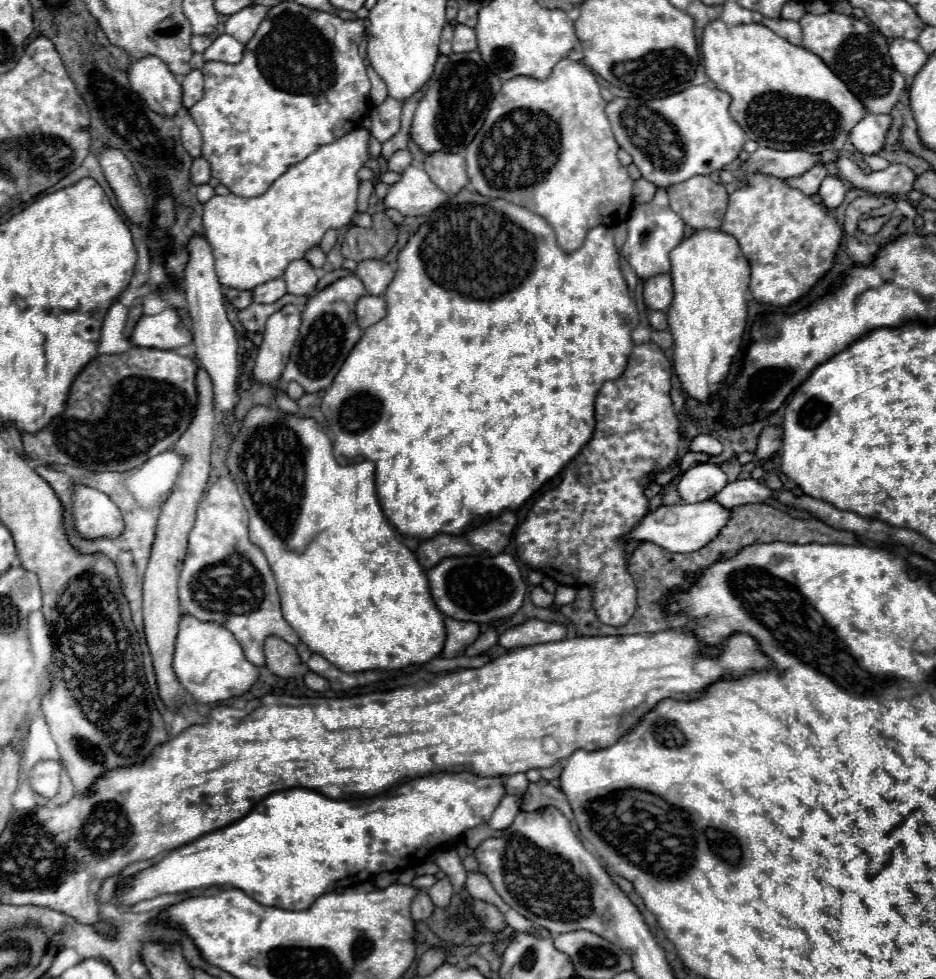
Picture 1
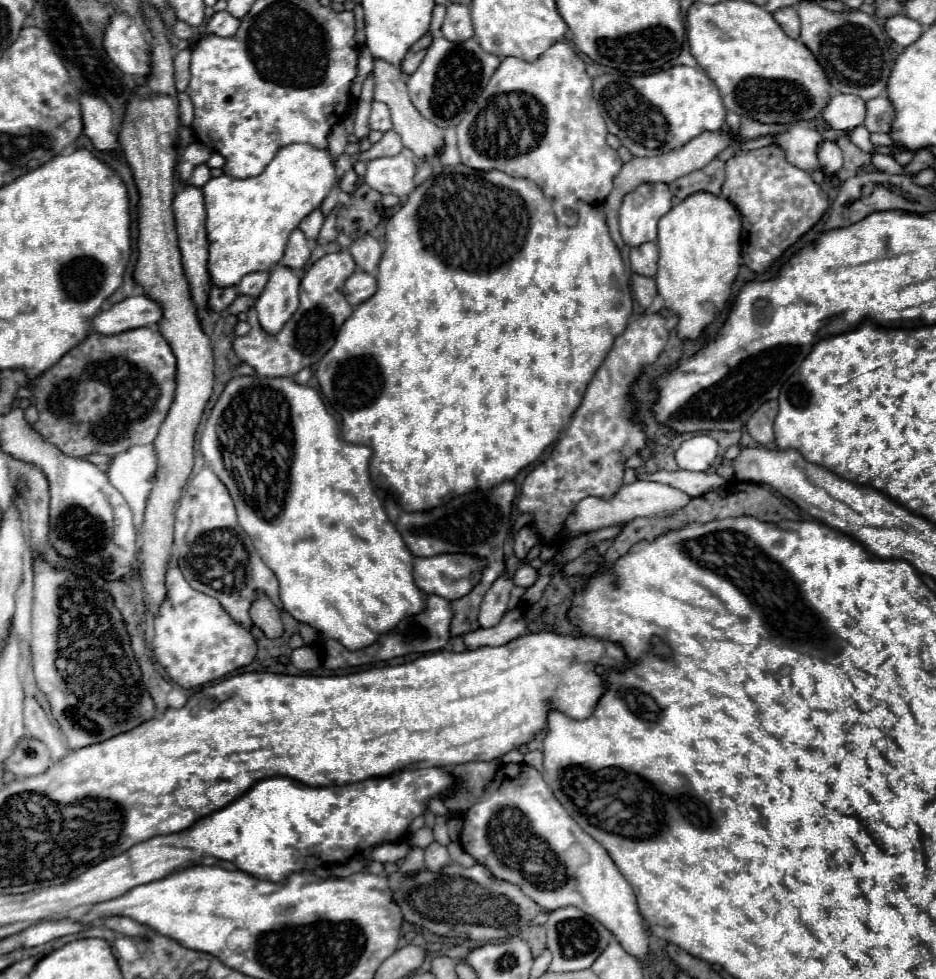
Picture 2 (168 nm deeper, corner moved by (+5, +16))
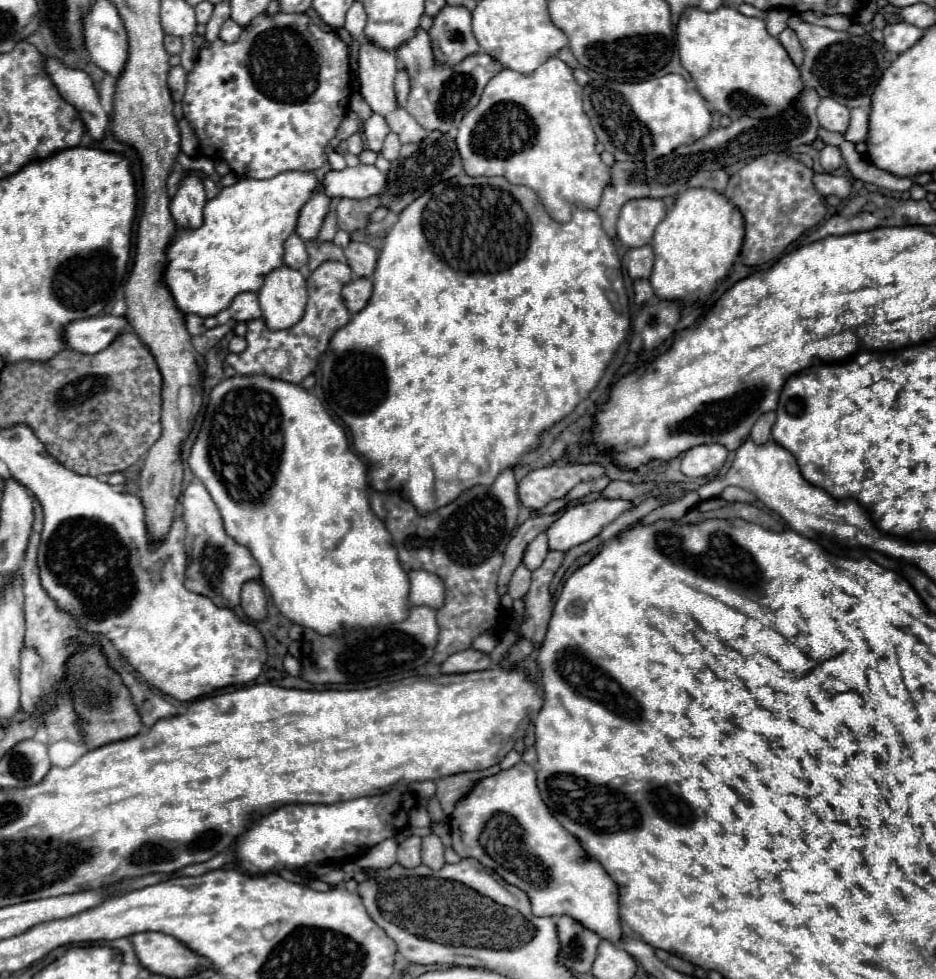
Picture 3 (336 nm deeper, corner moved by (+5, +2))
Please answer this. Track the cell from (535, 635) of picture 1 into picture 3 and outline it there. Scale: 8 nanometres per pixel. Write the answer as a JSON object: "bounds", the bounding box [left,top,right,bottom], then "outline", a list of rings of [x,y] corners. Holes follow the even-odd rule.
{"bounds":[441,648,491,674],"outline":[[[469,648],[463,652],[451,654],[441,664],[441,674],[467,674],[467,672],[477,672],[477,670],[487,670],[489,666],[491,666],[491,660],[487,654]]]}

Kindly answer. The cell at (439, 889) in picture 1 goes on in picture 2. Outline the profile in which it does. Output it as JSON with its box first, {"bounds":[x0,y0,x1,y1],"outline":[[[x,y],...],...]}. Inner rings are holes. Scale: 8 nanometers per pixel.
{"bounds":[425,842,451,872],"outline":[[[433,842],[425,850],[425,868],[429,868],[429,872],[441,872],[441,868],[445,868],[445,864],[451,864],[447,848]]]}

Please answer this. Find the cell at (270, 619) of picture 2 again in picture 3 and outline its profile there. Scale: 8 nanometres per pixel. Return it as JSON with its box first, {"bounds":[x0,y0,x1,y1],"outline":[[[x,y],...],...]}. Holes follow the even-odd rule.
{"bounds":[241,580,267,620],"outline":[[[255,580],[245,582],[241,590],[241,608],[251,620],[265,620],[267,616],[267,598],[263,586]]]}

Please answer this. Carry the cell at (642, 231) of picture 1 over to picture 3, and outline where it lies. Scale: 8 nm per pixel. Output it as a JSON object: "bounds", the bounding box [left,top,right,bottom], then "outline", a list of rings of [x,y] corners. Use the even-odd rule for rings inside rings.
{"bounds":[617,198,667,248],"outline":[[[637,198],[633,202],[627,202],[621,208],[619,220],[617,220],[617,236],[627,248],[645,246],[653,238],[653,230],[657,228],[657,222],[665,218],[667,210],[663,200],[657,198]]]}

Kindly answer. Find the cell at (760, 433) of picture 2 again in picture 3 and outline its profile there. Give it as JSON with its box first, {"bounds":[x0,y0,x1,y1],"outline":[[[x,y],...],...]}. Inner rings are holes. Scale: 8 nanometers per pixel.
{"bounds":[751,412,775,444],"outline":[[[775,412],[769,414],[761,414],[761,418],[755,422],[753,430],[751,430],[751,440],[755,444],[765,444],[771,440],[771,428],[775,422]]]}

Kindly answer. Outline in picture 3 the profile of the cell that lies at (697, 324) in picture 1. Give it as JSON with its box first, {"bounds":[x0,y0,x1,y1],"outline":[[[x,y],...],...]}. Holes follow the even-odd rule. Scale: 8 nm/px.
{"bounds":[649,188,743,302],"outline":[[[687,188],[681,194],[675,196],[673,208],[667,212],[665,220],[655,228],[651,246],[655,250],[655,264],[653,274],[649,276],[649,282],[659,298],[663,300],[679,300],[685,302],[689,294],[699,292],[703,298],[707,298],[721,278],[725,278],[733,266],[733,262],[739,256],[741,244],[743,244],[743,216],[721,192],[709,190],[709,188]]]}

